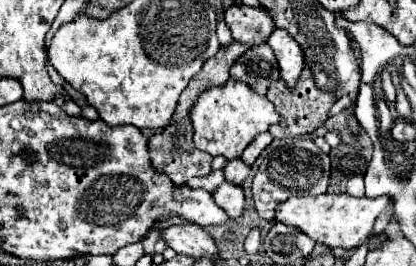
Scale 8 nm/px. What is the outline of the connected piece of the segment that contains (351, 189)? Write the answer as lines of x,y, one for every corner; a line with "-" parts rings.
360,175
350,177
350,179
348,179
346,193
352,195
352,197
362,197
362,195
364,195
364,177
360,177

